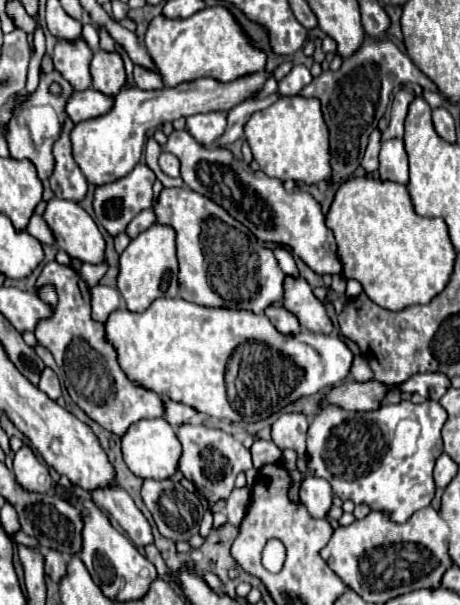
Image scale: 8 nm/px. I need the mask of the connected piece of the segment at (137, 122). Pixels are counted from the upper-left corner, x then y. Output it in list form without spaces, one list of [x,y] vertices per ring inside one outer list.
[[[263,69],[261,73],[249,73],[249,77],[239,77],[237,81],[229,81],[229,83],[213,81],[211,77],[207,77],[207,79],[181,83],[177,87],[165,87],[161,91],[143,91],[137,85],[125,85],[115,95],[109,113],[81,121],[73,127],[71,131],[73,157],[89,183],[93,185],[111,183],[119,177],[125,177],[139,163],[143,153],[143,143],[147,139],[147,129],[195,113],[229,111],[233,109],[233,105],[251,99],[253,93],[257,93],[269,77],[271,73]]]

